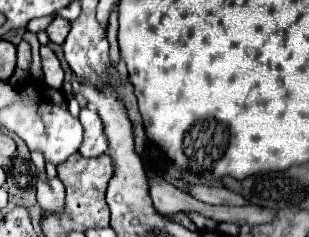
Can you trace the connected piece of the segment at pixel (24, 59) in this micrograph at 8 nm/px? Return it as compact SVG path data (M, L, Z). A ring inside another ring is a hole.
M21 40L17 46L17 66L21 70L29 70L29 64L31 64L31 46L29 42Z

